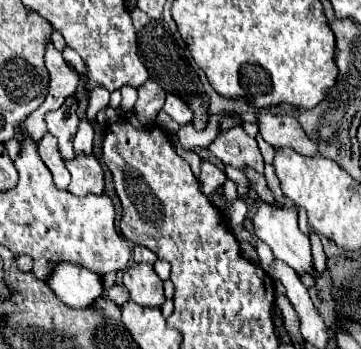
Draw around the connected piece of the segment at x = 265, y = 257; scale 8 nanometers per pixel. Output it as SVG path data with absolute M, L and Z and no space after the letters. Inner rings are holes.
M256 240L256 244L258 244L258 250L256 252L258 252L258 258L260 258L260 268L268 270L276 262L276 258L274 258L272 250L266 244L260 244L260 240Z

